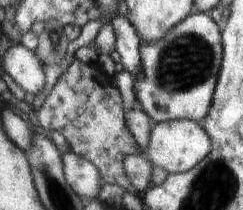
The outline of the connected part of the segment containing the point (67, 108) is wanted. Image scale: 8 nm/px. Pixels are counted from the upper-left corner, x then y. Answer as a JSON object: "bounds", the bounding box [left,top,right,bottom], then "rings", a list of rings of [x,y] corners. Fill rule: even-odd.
{"bounds":[33,58,139,189],"rings":[[[75,58],[70,66],[60,75],[56,85],[39,111],[34,112],[33,120],[46,131],[58,131],[70,144],[70,151],[79,157],[88,159],[100,173],[102,183],[117,184],[129,189],[130,181],[123,169],[123,160],[129,154],[139,154],[139,146],[125,125],[125,112],[123,111],[122,95],[114,81],[101,67],[100,61],[94,63],[81,63]]]}

